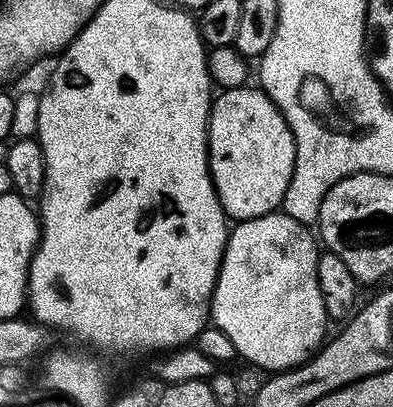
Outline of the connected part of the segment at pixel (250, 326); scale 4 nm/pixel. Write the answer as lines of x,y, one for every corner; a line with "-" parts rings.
276,211
238,222
227,234
223,262
215,281
215,292
211,294
209,317
214,328
220,329
229,343
233,343
240,358
244,357
263,369
271,369
267,371
293,369
303,364
325,341
323,332
329,318
317,287
317,259
321,249
313,233
311,238
311,233
308,226
297,223
297,219
288,213

